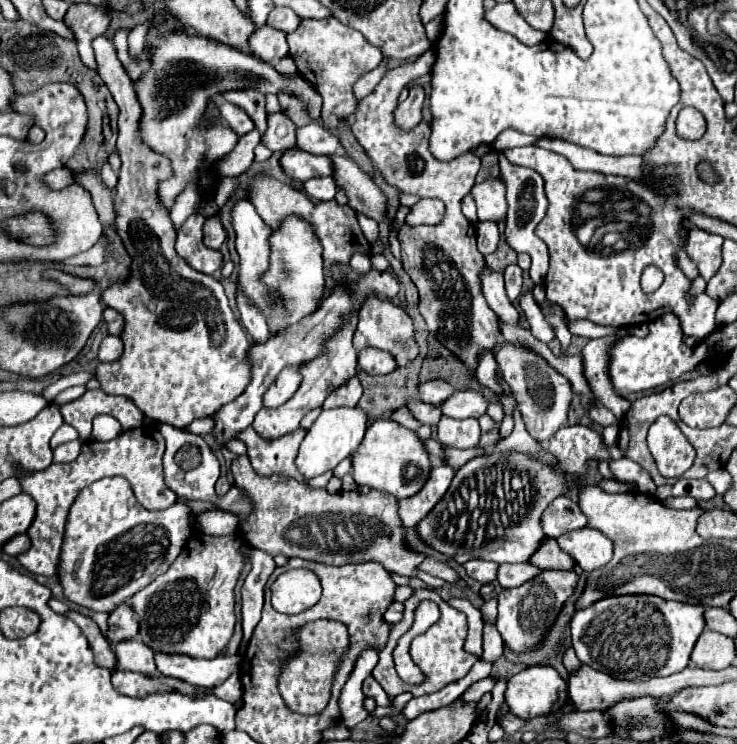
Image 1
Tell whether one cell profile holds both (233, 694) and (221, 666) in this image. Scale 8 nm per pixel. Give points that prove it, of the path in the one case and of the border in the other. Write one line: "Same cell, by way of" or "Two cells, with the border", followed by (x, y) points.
Two cells, with the border (206, 690), (209, 688), (214, 688), (222, 685), (233, 673), (239, 672)

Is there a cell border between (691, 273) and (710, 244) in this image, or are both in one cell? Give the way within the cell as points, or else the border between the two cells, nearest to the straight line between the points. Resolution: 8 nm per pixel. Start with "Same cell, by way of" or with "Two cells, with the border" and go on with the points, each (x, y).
Two cells, with the border (684, 246), (686, 253), (689, 255), (689, 258), (696, 264), (696, 267), (699, 271), (699, 275)

